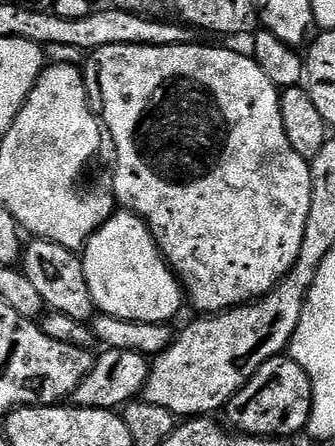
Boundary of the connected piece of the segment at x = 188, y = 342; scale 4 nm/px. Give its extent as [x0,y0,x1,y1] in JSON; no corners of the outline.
[142,262,318,418]

